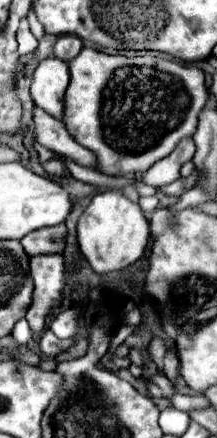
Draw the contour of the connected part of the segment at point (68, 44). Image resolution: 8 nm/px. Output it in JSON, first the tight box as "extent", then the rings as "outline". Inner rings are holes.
{"extent":[54,36,84,62],"outline":[[[60,36],[54,46],[54,56],[64,62],[70,62],[70,60],[74,60],[74,56],[78,56],[82,46],[84,44],[78,36]]]}

